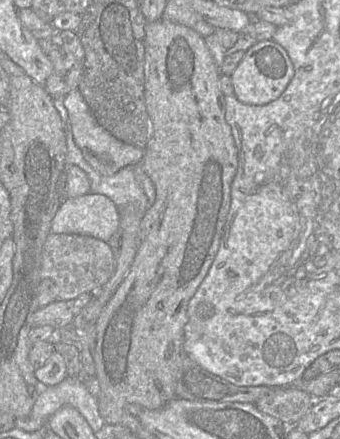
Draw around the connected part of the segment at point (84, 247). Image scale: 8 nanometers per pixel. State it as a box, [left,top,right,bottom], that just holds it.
[40,234,116,300]

